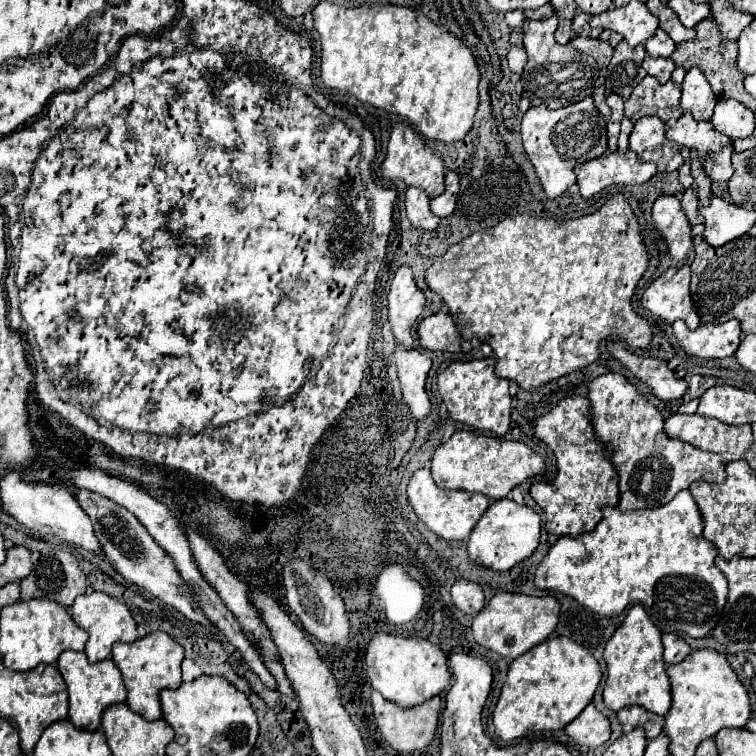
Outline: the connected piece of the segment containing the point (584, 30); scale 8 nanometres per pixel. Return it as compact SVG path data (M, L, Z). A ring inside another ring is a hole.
M578 14L576 18L574 18L574 24L572 24L572 28L574 28L574 32L578 34L578 36L590 36L590 14Z

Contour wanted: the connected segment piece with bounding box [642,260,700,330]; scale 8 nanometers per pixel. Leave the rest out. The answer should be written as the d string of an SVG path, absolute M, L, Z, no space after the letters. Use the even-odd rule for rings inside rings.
M686 260L670 266L660 278L656 278L644 292L642 304L650 314L674 322L682 318L690 330L698 328L700 316L690 296L690 266Z

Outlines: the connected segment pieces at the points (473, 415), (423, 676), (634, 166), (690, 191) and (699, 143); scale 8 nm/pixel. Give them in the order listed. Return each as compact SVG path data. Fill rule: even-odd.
M480 358L470 362L452 362L444 372L438 374L438 392L452 420L468 424L478 430L494 432L496 436L504 436L510 426L512 398L508 394L508 380L498 378L494 374L496 358Z
M376 634L366 650L366 672L374 690L378 690L388 702L400 708L414 708L426 700L440 696L450 686L448 658L440 646L424 638L404 638L390 634Z
M632 150L606 152L574 168L580 194L592 198L612 184L644 184L656 174L656 164L640 162Z
M686 188L686 190L684 190L682 208L684 208L684 212L688 214L688 218L690 218L692 224L704 224L704 218L698 214L698 198L696 198L694 188Z
M684 112L674 124L668 126L666 136L680 146L696 150L706 174L714 182L728 182L734 174L730 164L732 140L716 132L710 122L698 122L690 112Z

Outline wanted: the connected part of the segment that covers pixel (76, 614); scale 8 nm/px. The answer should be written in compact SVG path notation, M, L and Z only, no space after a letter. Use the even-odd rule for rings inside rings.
M92 592L92 594L78 596L74 600L72 608L70 608L70 614L72 614L72 620L90 634L86 650L84 650L90 662L102 662L102 660L110 658L114 642L134 642L134 640L138 640L136 622L132 618L130 610L126 608L124 602L120 602L118 598L110 598L108 594Z

